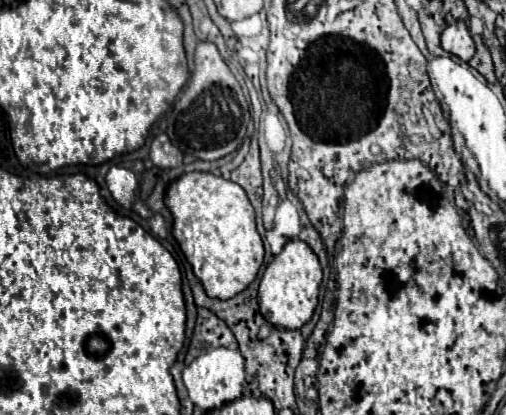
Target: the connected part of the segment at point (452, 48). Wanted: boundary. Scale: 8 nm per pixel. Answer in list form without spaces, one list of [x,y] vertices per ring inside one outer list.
[[[461,20],[445,28],[441,36],[441,46],[443,50],[459,56],[463,62],[469,62],[475,54],[475,42],[467,30],[467,24]]]

